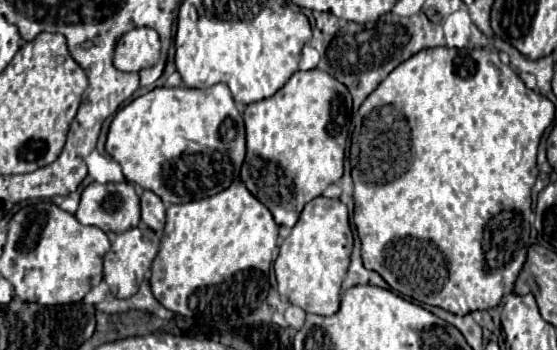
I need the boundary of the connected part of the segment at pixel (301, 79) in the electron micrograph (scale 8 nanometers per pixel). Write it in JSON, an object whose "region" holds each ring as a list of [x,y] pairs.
{"region":[[[320,69],[310,71],[296,71],[288,83],[276,91],[272,97],[250,103],[244,111],[246,123],[246,141],[248,153],[242,165],[240,179],[248,187],[248,191],[258,197],[274,215],[278,225],[294,227],[304,205],[314,197],[322,195],[322,191],[342,177],[342,163],[344,163],[344,149],[348,139],[352,119],[352,97],[338,79],[328,75]]]}

